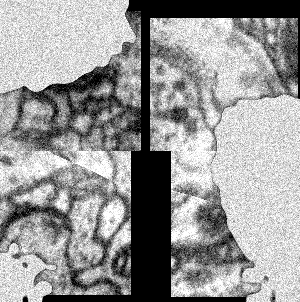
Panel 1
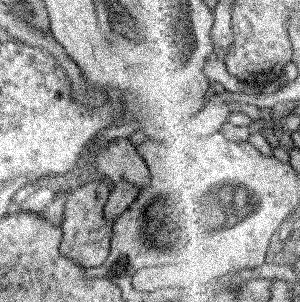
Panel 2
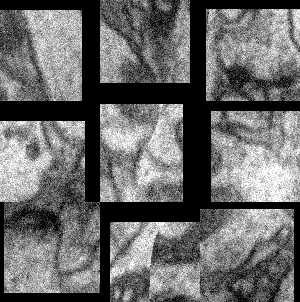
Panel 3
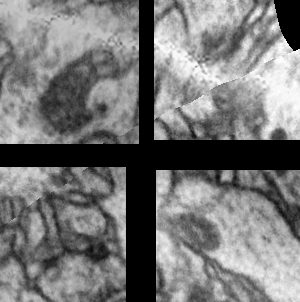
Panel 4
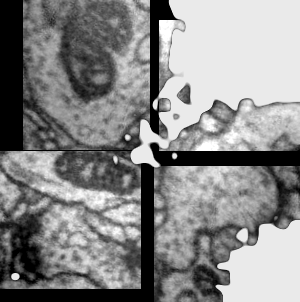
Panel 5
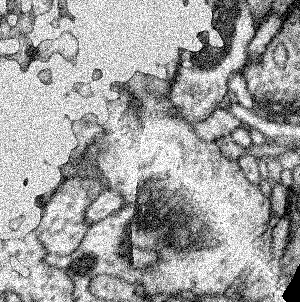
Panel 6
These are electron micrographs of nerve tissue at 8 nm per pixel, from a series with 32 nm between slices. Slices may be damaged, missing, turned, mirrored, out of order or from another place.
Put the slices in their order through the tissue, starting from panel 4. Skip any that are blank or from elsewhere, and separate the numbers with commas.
4, 3, 1, 5, 6, 2

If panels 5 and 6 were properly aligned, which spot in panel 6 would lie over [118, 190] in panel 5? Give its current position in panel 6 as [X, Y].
[236, 12]

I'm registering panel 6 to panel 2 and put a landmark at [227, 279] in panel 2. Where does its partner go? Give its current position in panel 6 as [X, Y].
[184, 297]

